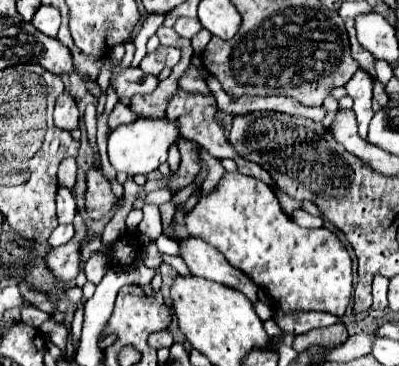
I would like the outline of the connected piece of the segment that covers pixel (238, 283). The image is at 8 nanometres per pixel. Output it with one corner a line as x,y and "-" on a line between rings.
196,236
180,238
178,244
180,244
180,258
186,262
192,274
208,278
224,286
230,286
230,288
236,288
242,294
246,294
252,302
258,300
256,296
258,286
244,272
230,266
228,260
214,246
206,244
204,240

